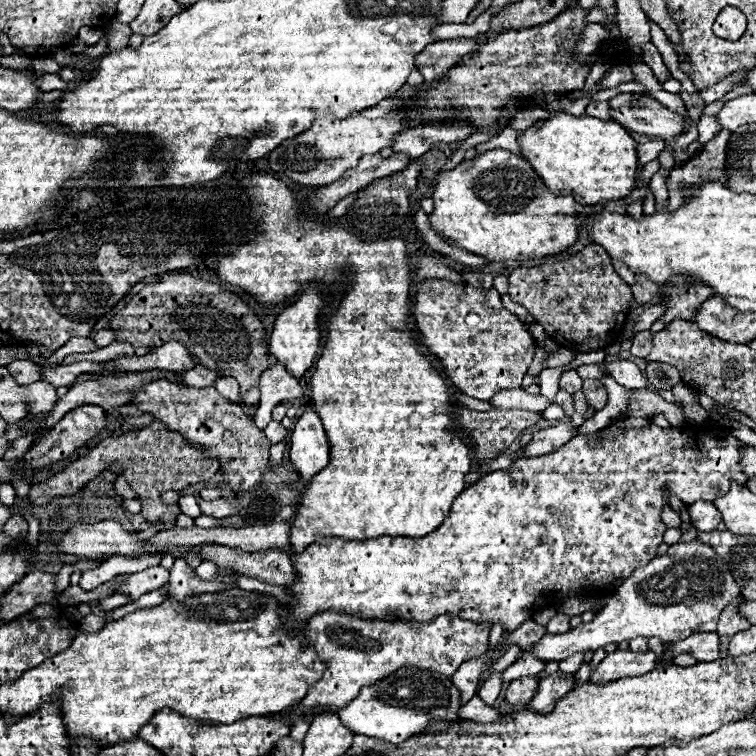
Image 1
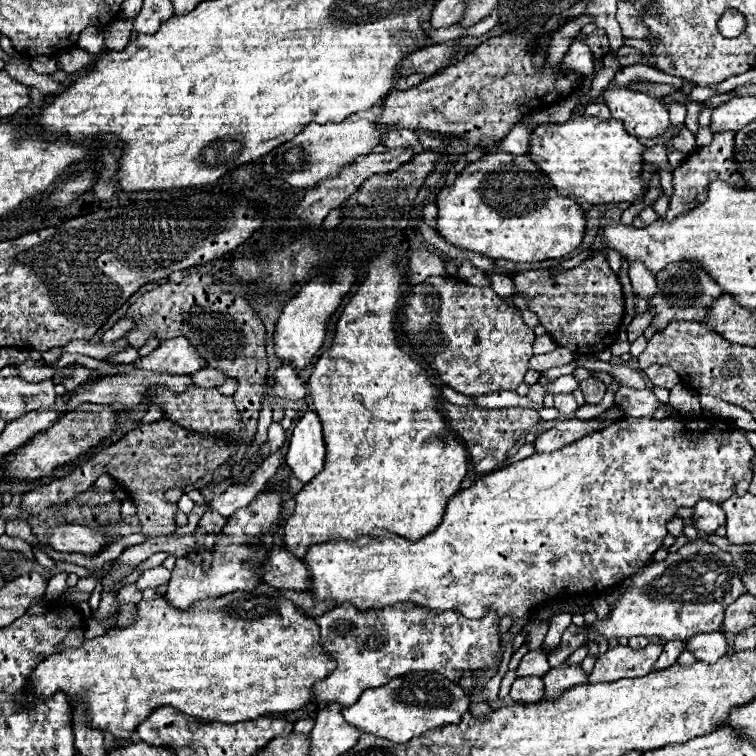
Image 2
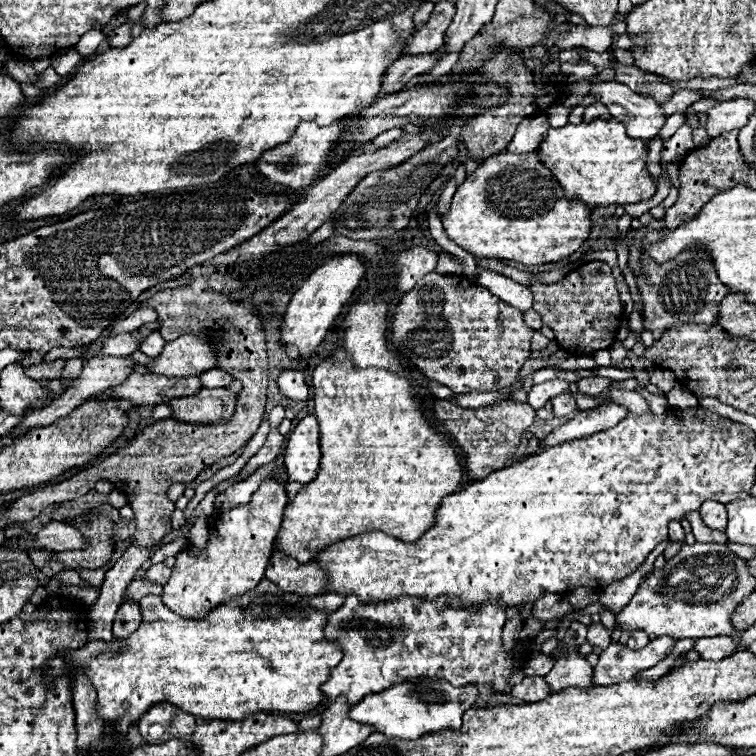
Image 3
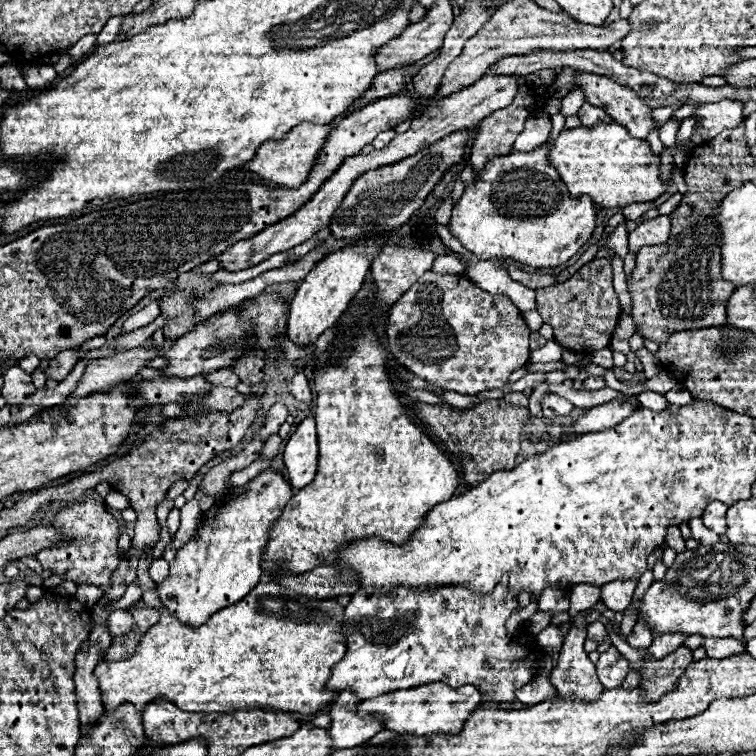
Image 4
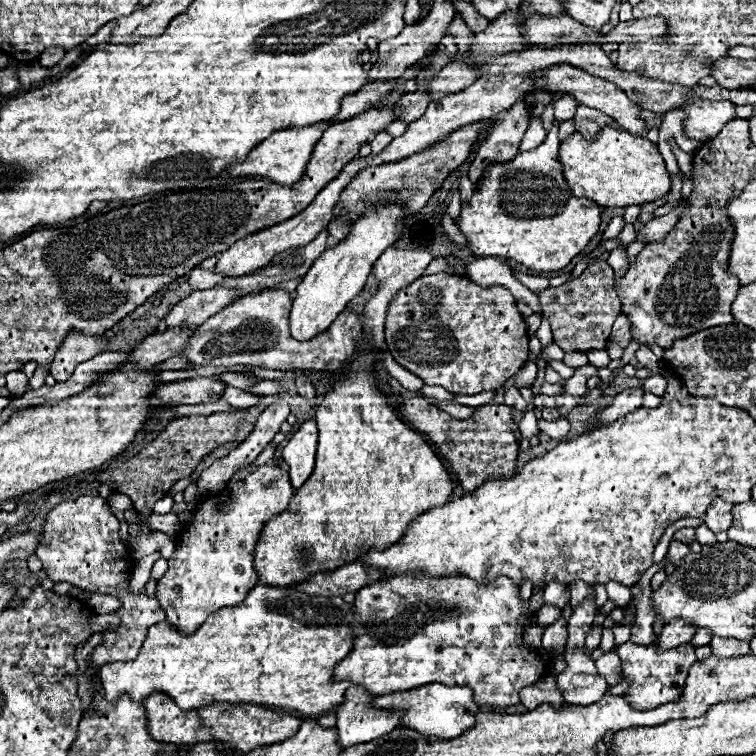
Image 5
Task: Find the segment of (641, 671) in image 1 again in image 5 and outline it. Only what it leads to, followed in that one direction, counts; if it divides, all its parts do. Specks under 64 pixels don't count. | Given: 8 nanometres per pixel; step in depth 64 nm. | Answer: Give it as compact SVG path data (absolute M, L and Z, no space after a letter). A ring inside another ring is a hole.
M670 620L660 632L658 648L660 650L676 648L684 642L690 642L694 634L696 634L696 628L692 628L692 624L688 624L688 620ZM612 652L602 654L600 658L596 658L595 666L598 668L600 676L604 676L610 686L618 684L618 678L622 674L622 666L620 666L620 658L616 654L612 654Z

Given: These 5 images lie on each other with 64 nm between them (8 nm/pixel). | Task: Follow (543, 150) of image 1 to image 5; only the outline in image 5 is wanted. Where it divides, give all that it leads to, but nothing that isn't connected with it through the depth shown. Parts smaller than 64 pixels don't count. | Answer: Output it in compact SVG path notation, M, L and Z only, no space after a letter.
M604 128L598 138L590 142L574 132L560 144L560 162L572 192L576 196L590 198L604 208L648 204L670 192L668 170L656 144L644 136L632 136L624 130Z

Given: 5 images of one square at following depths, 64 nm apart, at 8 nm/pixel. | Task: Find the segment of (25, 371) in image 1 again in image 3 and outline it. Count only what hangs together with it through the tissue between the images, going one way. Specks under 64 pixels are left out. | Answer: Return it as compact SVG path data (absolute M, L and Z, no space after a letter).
M58 358L50 364L36 364L36 366L30 366L26 368L26 374L32 378L32 380L58 380L62 376L62 370L64 370L64 364L66 364L66 358Z

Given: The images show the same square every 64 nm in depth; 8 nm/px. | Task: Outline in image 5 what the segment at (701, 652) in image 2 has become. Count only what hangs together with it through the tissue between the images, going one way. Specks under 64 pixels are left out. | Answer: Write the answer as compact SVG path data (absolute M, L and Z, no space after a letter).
M714 636L712 642L710 642L710 646L712 646L712 654L714 654L716 658L736 658L736 656L752 654L748 642L734 640L734 638L720 638L720 636Z

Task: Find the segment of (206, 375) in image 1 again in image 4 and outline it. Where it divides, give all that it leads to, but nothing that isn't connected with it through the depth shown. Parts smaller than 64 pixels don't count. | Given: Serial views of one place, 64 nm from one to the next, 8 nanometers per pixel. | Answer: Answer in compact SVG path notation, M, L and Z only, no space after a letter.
M220 368L220 370L212 372L212 374L208 374L206 380L212 382L214 386L234 386L236 388L240 384L240 378L230 368Z

